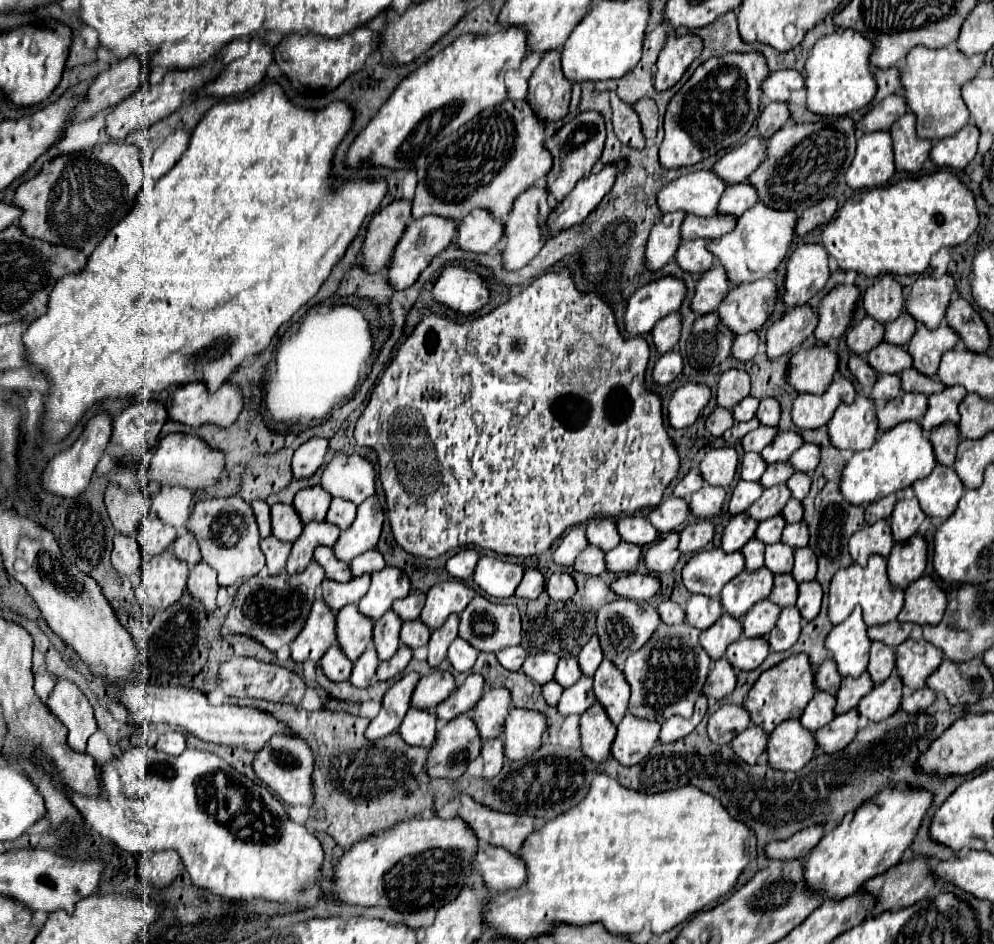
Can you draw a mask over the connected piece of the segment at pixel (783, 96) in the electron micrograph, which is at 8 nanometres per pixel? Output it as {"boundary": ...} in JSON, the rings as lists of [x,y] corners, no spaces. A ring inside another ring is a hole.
{"boundary":[[[782,68],[778,72],[772,72],[770,78],[762,84],[762,90],[768,100],[776,102],[786,102],[790,94],[806,84],[806,78],[802,72],[794,68]]]}

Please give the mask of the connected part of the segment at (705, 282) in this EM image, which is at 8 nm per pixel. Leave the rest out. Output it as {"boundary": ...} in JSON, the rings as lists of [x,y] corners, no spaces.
{"boundary":[[[716,264],[714,268],[710,268],[708,272],[704,272],[696,284],[696,294],[692,300],[692,310],[696,314],[708,314],[714,312],[722,300],[726,298],[726,294],[730,292],[732,284],[726,276],[726,272],[720,268],[720,264]]]}

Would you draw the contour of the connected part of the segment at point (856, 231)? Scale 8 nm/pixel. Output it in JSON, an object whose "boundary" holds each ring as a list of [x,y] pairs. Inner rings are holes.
{"boundary":[[[936,170],[924,176],[910,176],[902,178],[892,186],[878,186],[854,192],[846,200],[846,204],[838,210],[836,218],[828,222],[822,230],[822,246],[828,250],[830,256],[838,260],[842,270],[856,270],[864,272],[866,276],[884,276],[884,274],[922,274],[932,254],[936,254],[942,246],[956,246],[966,242],[978,228],[978,208],[974,192],[962,184],[962,180],[948,172]]]}

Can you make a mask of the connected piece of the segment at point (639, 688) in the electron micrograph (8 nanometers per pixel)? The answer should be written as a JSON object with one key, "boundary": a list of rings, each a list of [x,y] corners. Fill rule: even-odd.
{"boundary":[[[660,624],[642,650],[626,660],[624,674],[632,688],[630,712],[634,716],[658,722],[664,722],[674,714],[684,718],[692,716],[694,702],[702,694],[712,664],[712,658],[700,646],[698,636],[698,628],[692,628],[690,624]]]}

